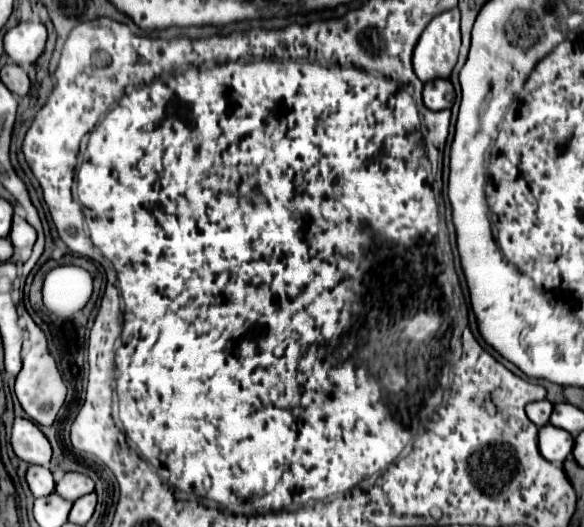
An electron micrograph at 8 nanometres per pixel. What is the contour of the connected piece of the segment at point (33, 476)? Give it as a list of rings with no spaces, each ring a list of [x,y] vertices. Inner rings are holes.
[[[30,465],[28,473],[26,473],[26,481],[28,481],[30,491],[34,493],[34,497],[46,497],[46,495],[50,495],[54,491],[52,473],[46,467]]]

